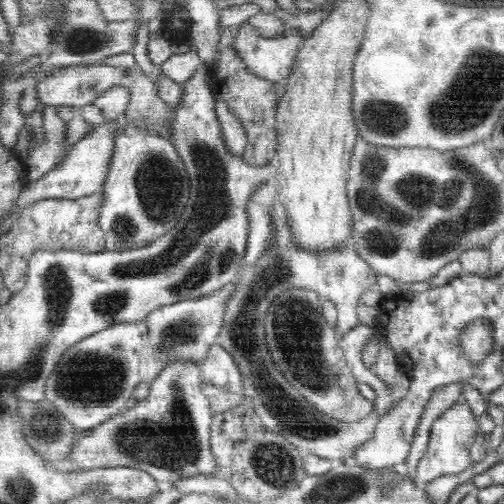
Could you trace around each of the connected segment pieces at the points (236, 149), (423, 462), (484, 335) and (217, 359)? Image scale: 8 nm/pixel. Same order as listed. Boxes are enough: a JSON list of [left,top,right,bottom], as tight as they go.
[[215,101,248,156],[417,402,479,485],[459,319,494,365],[201,344,243,393]]

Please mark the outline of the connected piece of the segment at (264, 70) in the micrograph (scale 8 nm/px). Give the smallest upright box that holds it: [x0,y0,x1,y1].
[232,23,304,82]

